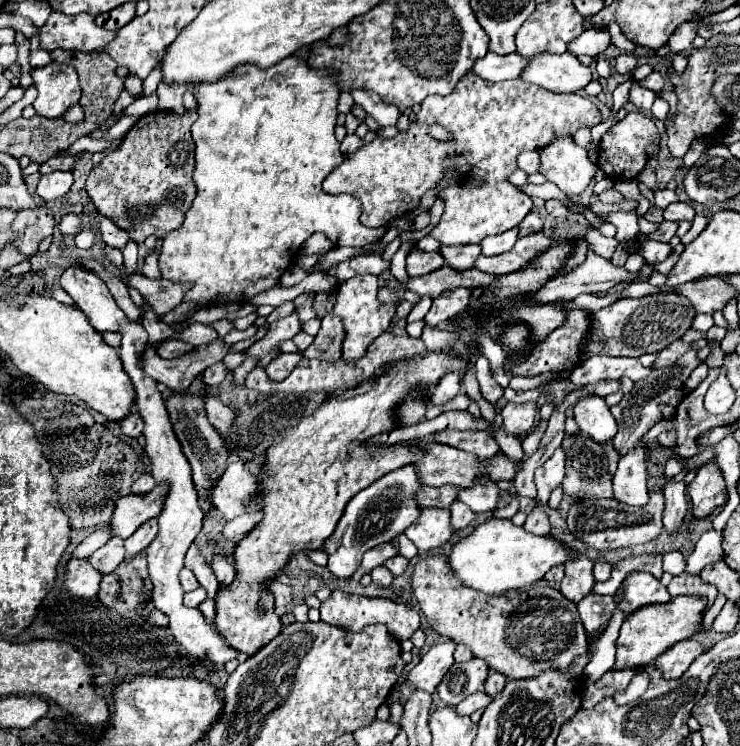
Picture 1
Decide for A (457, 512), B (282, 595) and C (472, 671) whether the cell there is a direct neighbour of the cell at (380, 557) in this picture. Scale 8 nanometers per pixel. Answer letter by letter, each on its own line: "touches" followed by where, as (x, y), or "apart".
A: apart
B: apart
C: apart

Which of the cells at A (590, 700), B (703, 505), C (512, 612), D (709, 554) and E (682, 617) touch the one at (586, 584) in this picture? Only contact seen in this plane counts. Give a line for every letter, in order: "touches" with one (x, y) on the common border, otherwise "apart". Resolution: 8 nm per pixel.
A: apart
B: apart
C: touches (564, 595)
D: apart
E: apart

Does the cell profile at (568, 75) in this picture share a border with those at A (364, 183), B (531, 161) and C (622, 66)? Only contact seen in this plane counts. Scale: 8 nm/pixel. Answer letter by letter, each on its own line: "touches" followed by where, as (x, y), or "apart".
A: touches (548, 89)
B: apart
C: apart

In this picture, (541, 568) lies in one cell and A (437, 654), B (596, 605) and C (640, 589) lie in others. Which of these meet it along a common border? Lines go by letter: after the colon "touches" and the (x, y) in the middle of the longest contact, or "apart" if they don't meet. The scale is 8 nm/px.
A: apart
B: apart
C: apart

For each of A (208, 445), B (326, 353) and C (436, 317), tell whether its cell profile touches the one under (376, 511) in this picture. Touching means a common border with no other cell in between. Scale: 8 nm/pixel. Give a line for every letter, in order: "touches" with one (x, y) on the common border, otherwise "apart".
A: apart
B: apart
C: apart

